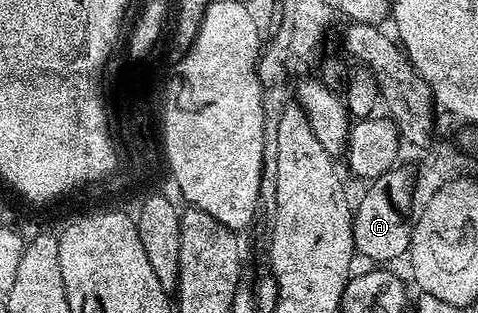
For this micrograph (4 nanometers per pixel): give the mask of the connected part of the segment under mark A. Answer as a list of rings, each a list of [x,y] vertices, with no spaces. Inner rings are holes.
[[[393,168],[387,170],[382,176],[373,179],[367,186],[368,190],[363,194],[359,204],[356,204],[353,213],[353,242],[355,251],[370,259],[376,260],[378,264],[390,264],[388,262],[405,257],[409,253],[411,242],[411,223],[404,220],[404,211],[407,210],[407,204],[412,200],[412,178],[404,170]]]

